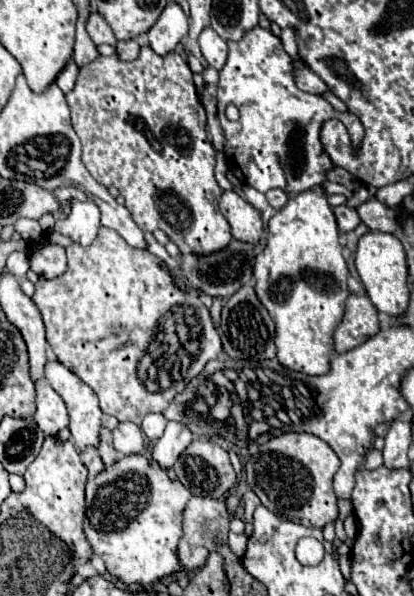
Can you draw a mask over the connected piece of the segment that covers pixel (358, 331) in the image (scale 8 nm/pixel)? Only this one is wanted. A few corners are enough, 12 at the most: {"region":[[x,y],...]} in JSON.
{"region":[[351,294],[335,328],[343,354],[379,332],[367,296]]}

